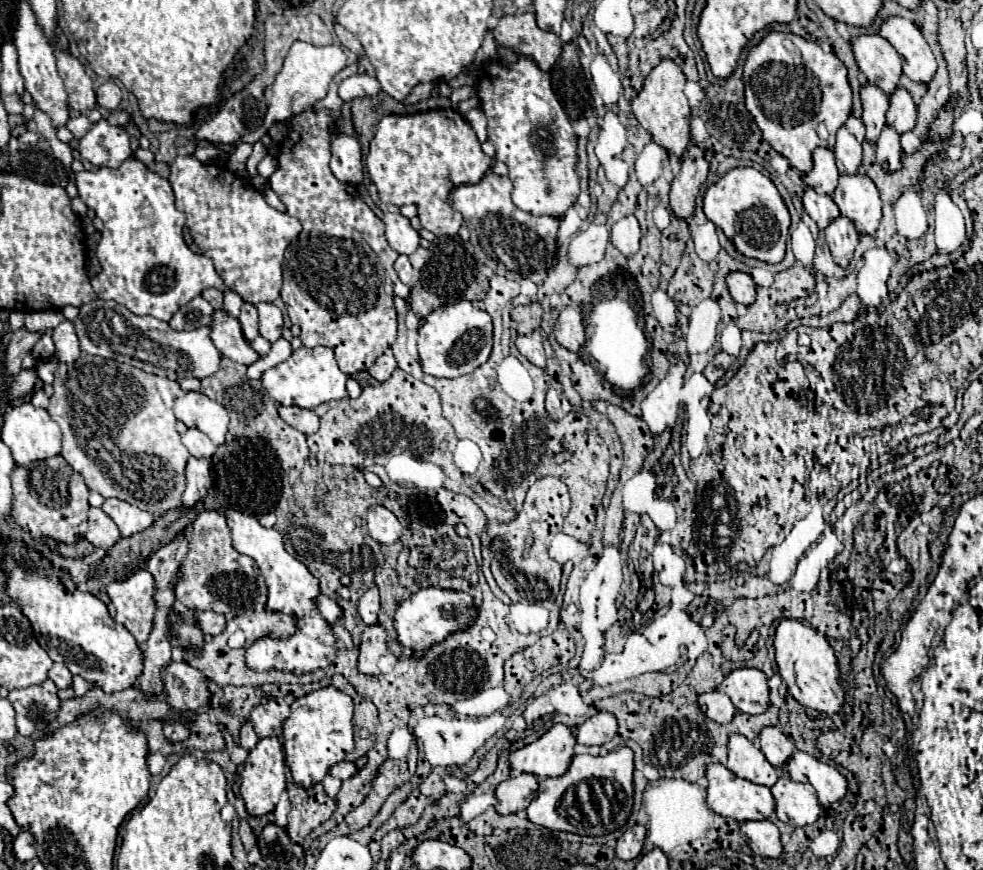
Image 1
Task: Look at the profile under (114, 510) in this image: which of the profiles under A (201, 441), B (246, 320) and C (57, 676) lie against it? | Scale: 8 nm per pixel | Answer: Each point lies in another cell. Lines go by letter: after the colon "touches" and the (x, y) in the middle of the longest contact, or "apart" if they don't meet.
A: apart
B: apart
C: apart

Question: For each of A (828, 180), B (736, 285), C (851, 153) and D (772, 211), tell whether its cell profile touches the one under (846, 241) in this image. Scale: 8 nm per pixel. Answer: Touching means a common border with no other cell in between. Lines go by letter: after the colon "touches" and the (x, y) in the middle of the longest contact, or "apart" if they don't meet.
A: apart
B: apart
C: apart
D: apart

